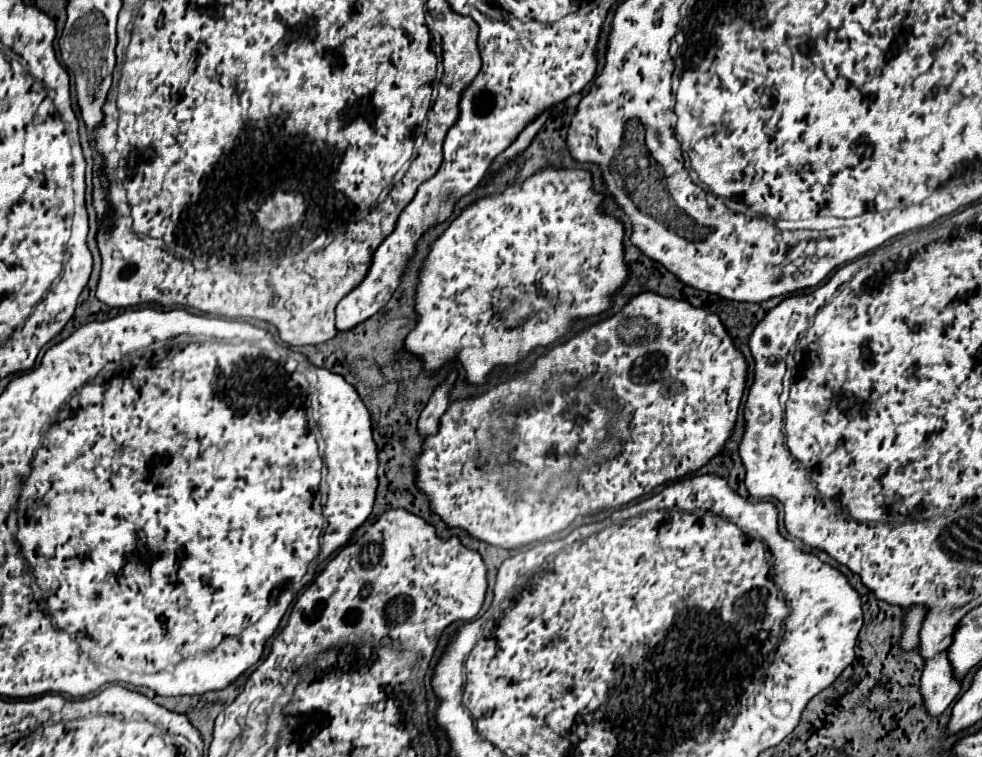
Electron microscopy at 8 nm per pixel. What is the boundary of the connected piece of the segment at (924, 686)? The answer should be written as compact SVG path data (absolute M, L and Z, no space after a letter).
M945 652L925 664L919 692L923 694L923 708L927 710L927 714L943 714L945 708L957 698L959 690L961 682L957 682L957 678L953 676L953 668Z

